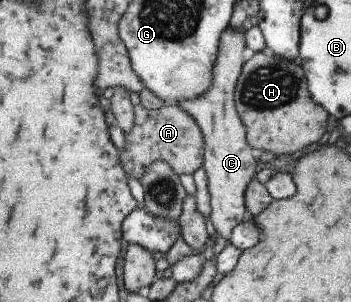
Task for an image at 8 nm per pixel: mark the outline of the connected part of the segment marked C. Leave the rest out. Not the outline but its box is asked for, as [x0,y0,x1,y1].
[176,28,258,240]

